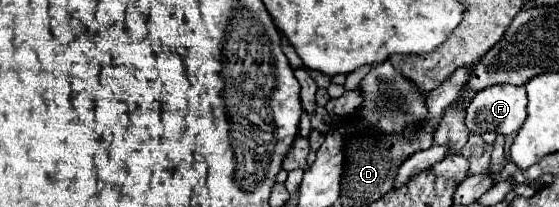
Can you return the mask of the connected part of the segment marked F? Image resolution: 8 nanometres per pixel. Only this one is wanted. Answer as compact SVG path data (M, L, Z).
M491 85L479 91L471 105L467 107L465 125L471 133L483 135L485 131L495 131L501 135L511 135L521 129L527 117L525 111L527 95L525 87L515 85Z

